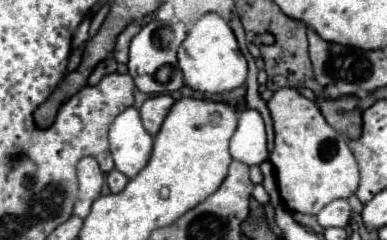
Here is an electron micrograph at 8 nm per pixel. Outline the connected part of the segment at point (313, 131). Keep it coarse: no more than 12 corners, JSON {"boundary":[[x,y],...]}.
{"boundary":[[294,87],[268,101],[280,199],[316,215],[358,189],[348,137]]}

